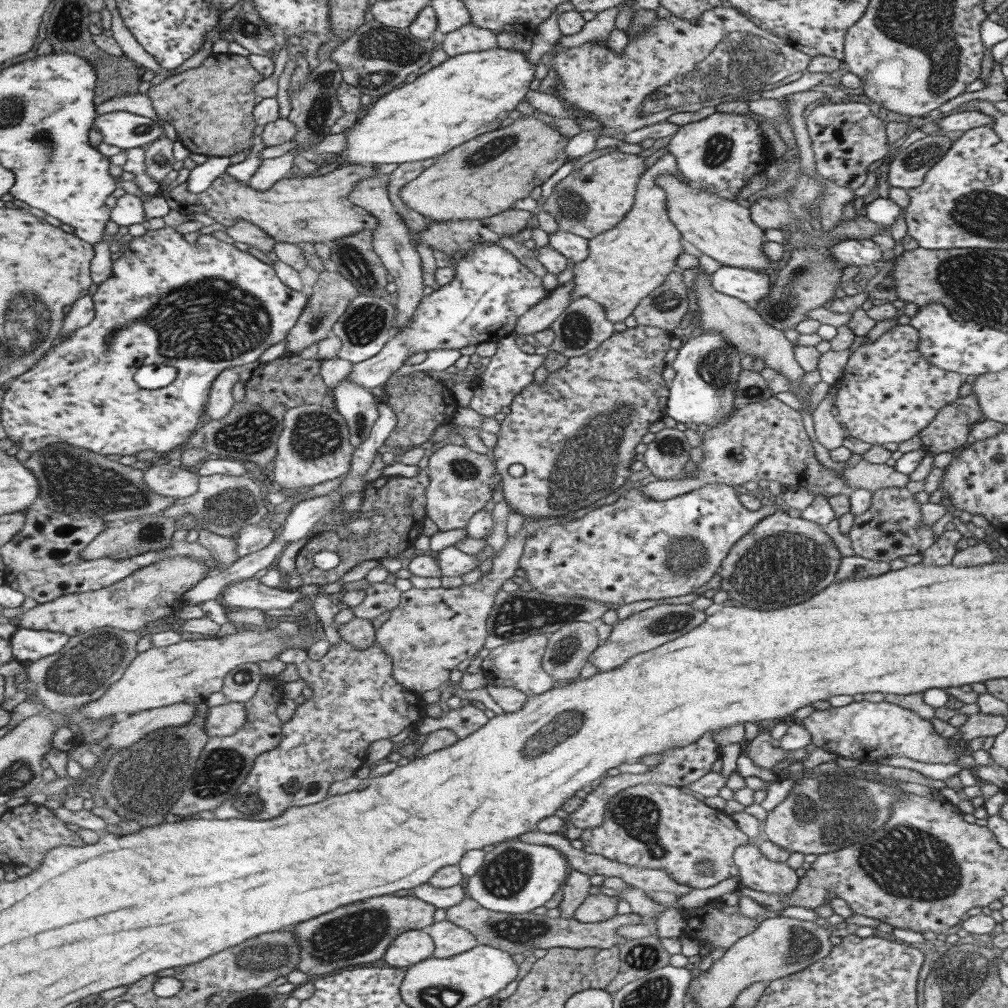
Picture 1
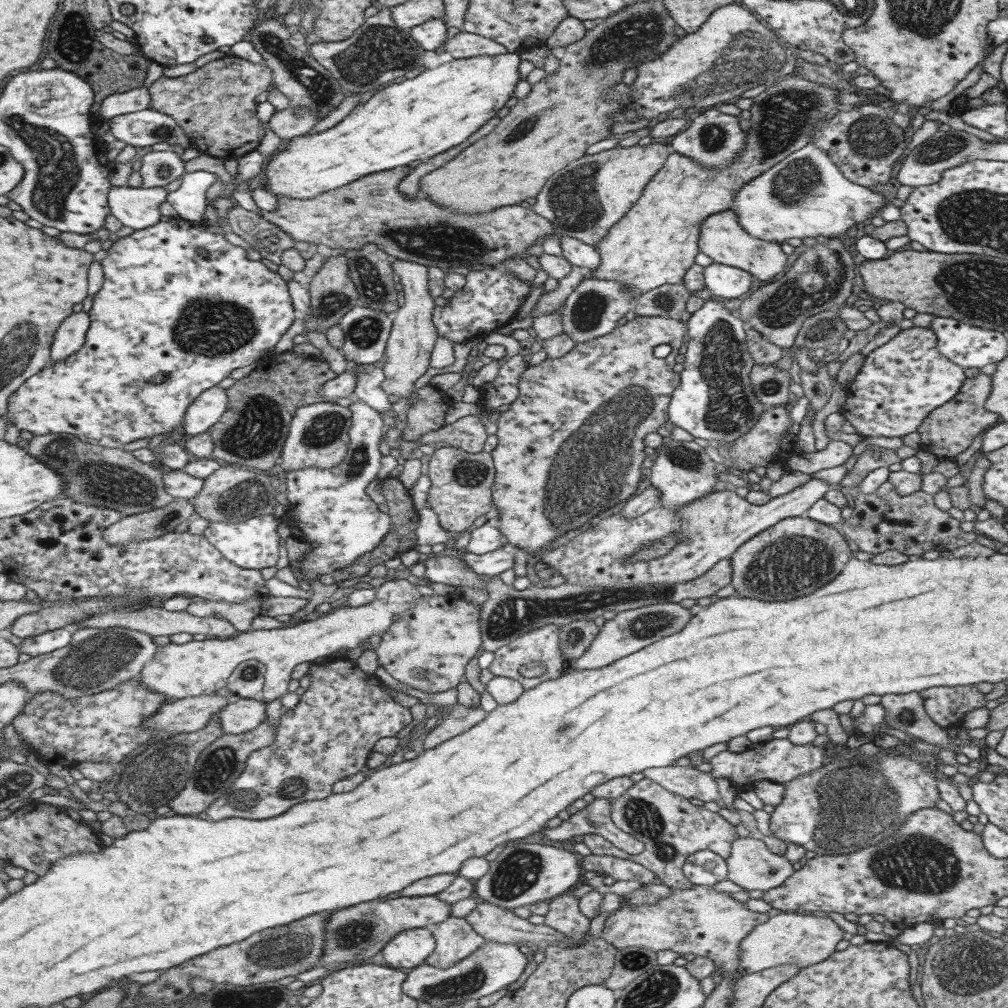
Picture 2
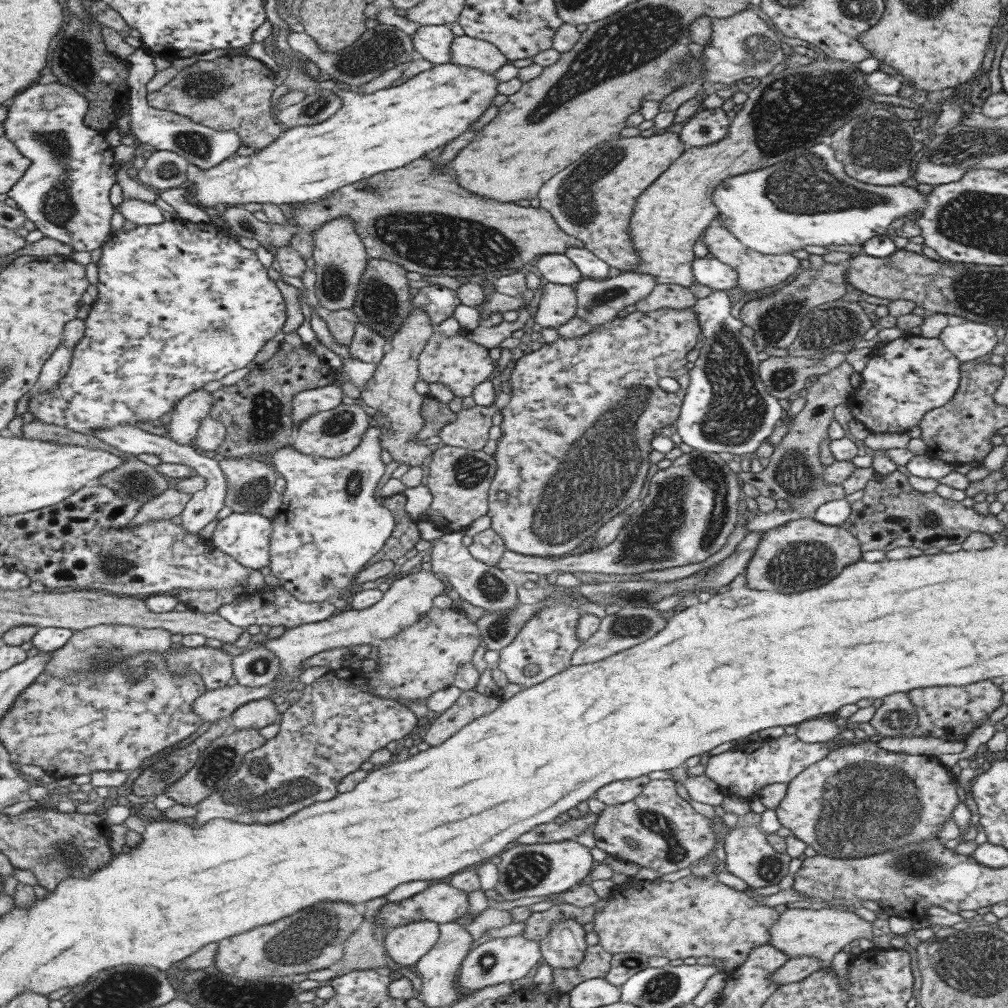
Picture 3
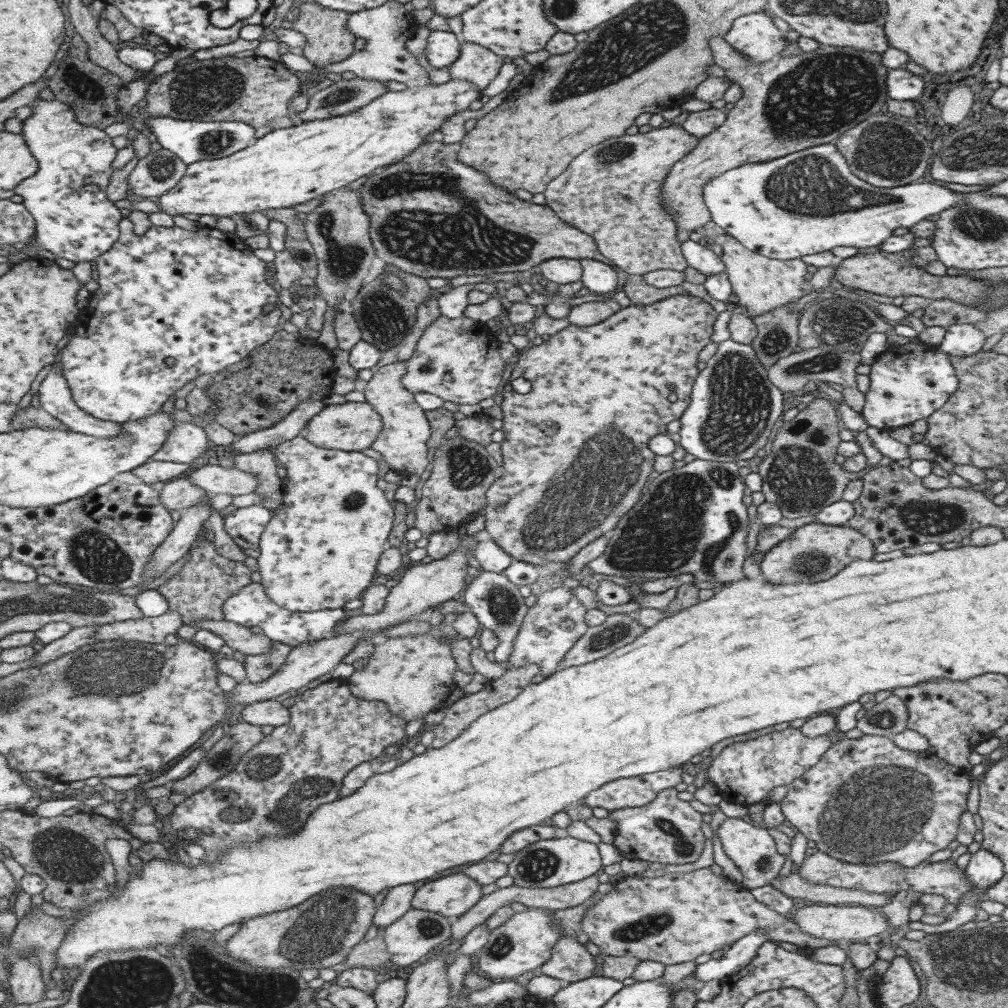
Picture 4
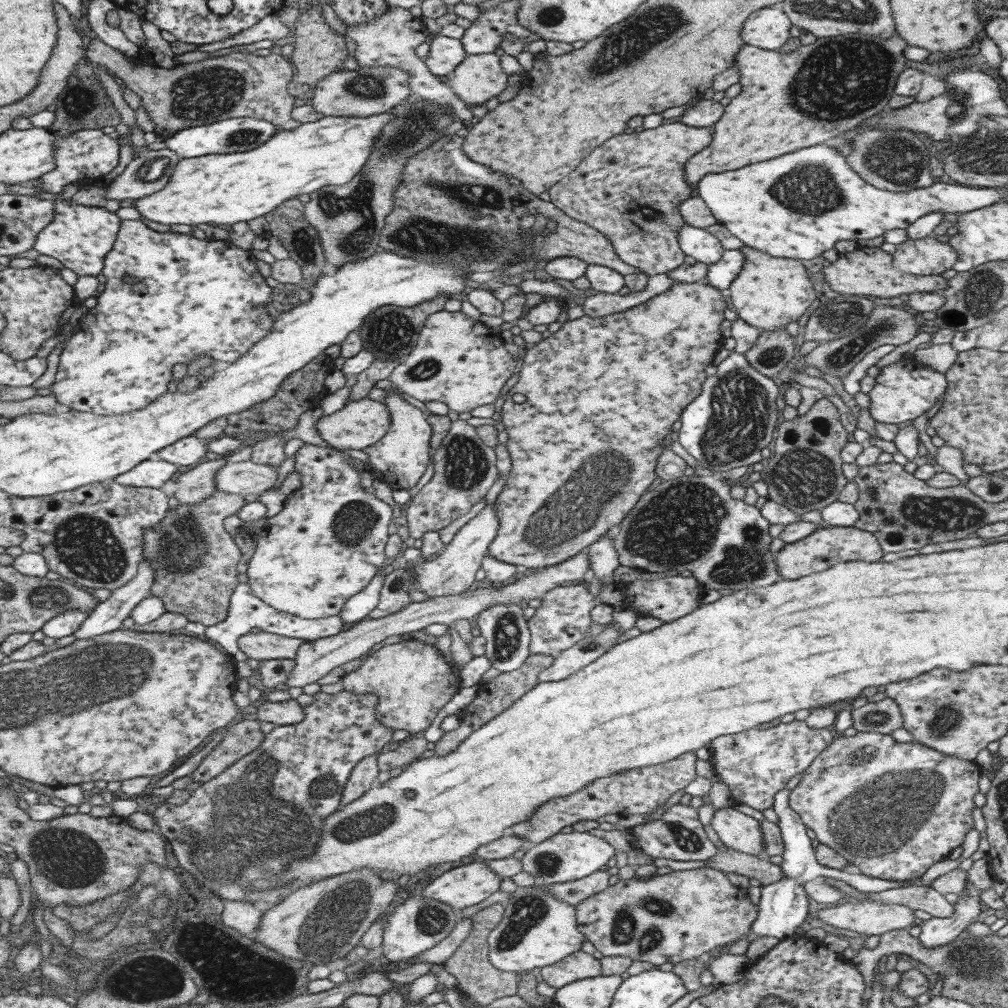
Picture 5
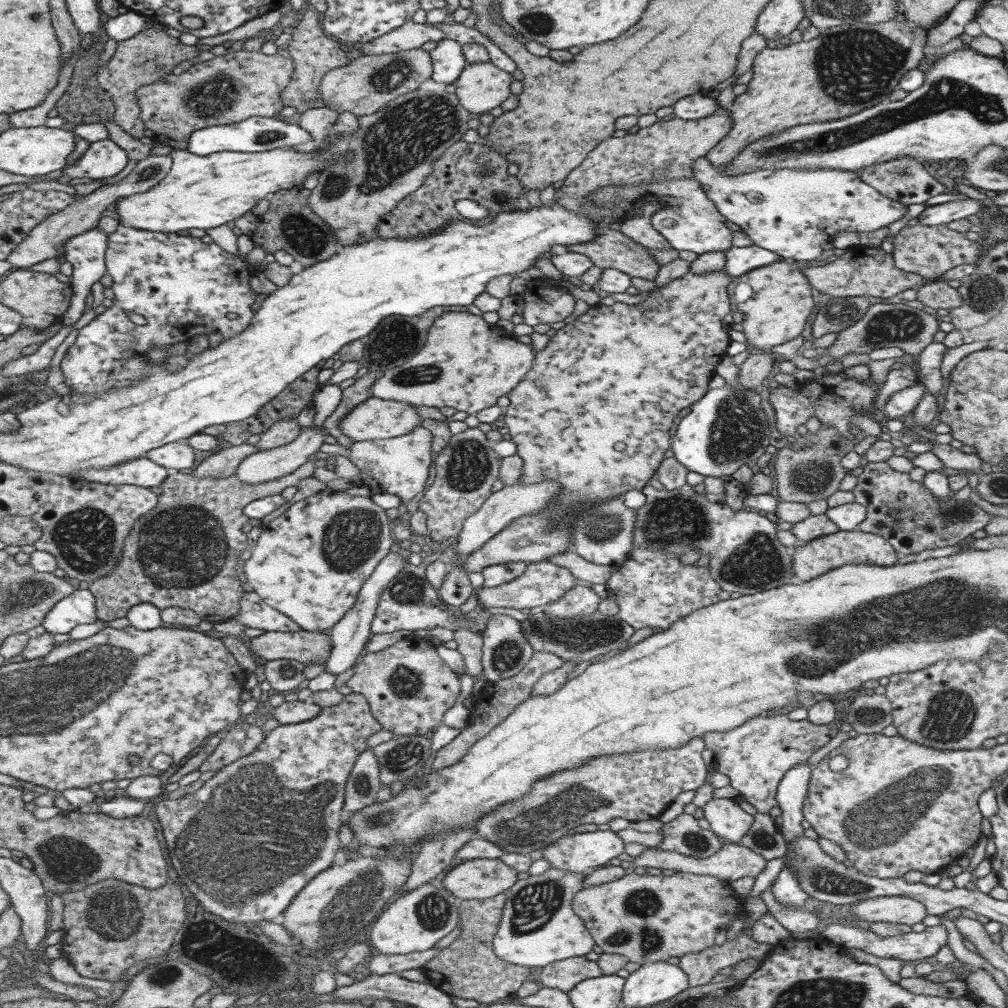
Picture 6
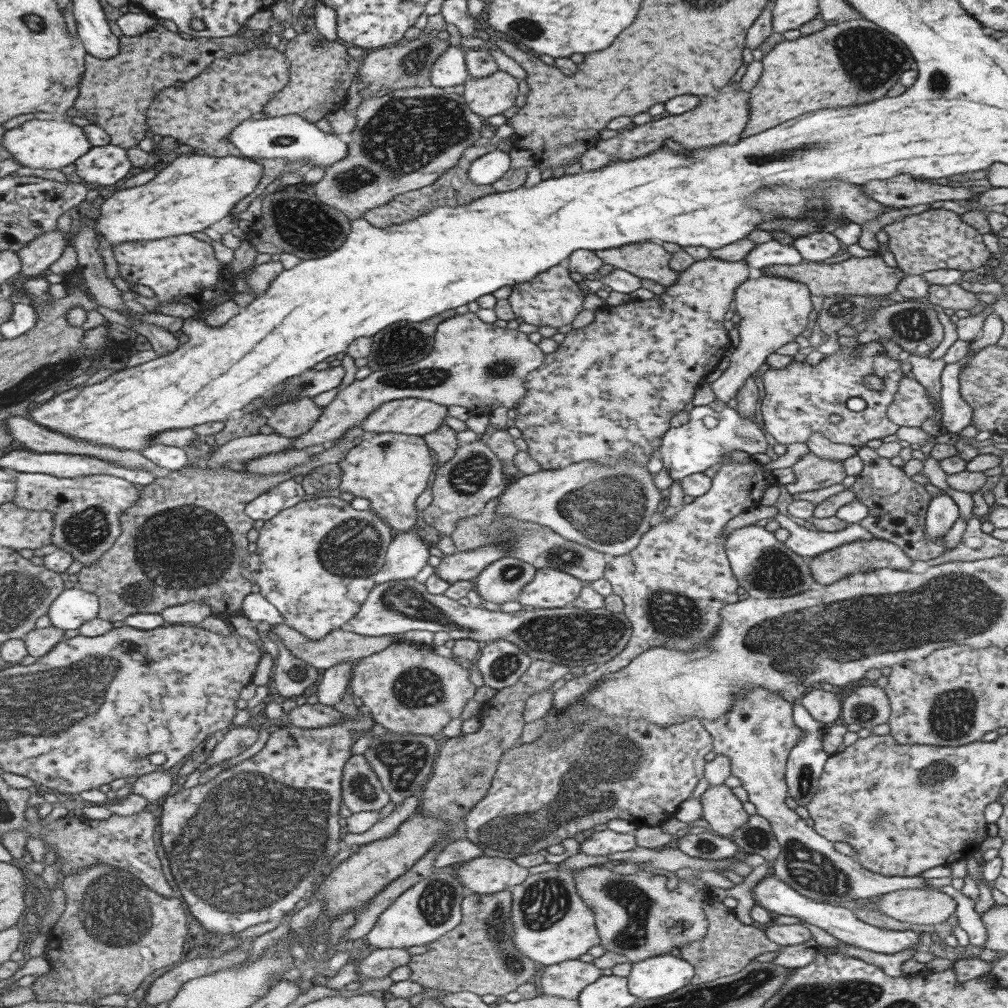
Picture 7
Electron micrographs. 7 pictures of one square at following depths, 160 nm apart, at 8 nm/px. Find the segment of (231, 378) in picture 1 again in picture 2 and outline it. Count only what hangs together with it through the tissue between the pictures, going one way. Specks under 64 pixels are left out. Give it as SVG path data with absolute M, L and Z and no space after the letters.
M215 386L203 392L185 415L185 421L183 421L185 432L192 436L208 432L221 422L228 407L229 396L225 388Z

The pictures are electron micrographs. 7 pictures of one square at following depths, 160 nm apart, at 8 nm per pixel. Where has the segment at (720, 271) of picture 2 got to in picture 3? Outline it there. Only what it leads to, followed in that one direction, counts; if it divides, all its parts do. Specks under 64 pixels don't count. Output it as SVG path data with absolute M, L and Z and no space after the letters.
M694 257L691 272L695 282L708 286L711 291L725 290L734 293L737 290L737 273L715 258Z

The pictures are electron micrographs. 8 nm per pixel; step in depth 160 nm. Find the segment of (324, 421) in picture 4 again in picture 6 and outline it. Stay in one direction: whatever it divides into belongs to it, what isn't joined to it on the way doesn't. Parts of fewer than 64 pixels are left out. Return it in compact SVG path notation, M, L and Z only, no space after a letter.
M370 397L343 418L341 429L357 443L413 432L421 421L413 406L407 403Z

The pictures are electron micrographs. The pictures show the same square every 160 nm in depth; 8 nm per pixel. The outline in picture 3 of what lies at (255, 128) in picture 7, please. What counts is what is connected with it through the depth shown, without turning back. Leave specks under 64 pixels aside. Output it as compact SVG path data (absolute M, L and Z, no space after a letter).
M139 47L138 52L126 59L130 62L130 77L128 80L131 88L128 104L130 105L131 119L129 133L135 135L143 144L152 145L155 150L170 150L184 156L190 164L197 165L204 170L213 168L221 164L225 159L233 156L241 148L242 140L236 130L222 130L209 128L204 124L193 122L188 116L152 108L147 104L149 93L147 92L147 82L155 76L155 56L145 49Z

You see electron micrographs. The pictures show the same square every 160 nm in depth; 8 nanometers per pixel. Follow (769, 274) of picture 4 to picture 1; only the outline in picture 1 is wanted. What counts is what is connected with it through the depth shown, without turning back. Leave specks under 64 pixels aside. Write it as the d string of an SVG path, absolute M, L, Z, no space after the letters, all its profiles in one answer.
M663 174L657 178L657 187L665 193L668 219L678 230L680 238L689 242L722 265L760 271L773 263L763 258L761 244L765 241L762 228L755 226L750 219L748 207L726 199L723 195L685 184L675 176Z

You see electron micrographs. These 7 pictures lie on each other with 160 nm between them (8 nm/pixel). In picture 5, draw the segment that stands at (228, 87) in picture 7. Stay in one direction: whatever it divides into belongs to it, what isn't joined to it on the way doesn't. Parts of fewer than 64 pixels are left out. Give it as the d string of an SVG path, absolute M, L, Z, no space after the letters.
M100 38L87 40L86 57L96 62L101 68L106 68L113 77L118 77L131 90L145 98L145 106L149 116L157 124L157 132L165 136L165 140L184 128L220 123L222 120L241 117L255 117L268 120L284 131L299 128L301 122L295 120L293 111L296 96L289 94L289 84L295 76L295 68L290 58L280 55L275 50L266 56L255 56L252 53L229 53L222 57L209 57L194 63L177 64L172 69L156 65L134 65L116 48L109 46Z

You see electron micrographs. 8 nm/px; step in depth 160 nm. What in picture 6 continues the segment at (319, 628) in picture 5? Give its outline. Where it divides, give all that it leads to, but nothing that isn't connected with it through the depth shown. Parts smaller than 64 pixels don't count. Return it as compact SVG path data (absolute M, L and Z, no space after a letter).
M255 591L245 593L241 600L241 614L235 618L246 627L267 632L299 632L303 629L287 614L267 604Z

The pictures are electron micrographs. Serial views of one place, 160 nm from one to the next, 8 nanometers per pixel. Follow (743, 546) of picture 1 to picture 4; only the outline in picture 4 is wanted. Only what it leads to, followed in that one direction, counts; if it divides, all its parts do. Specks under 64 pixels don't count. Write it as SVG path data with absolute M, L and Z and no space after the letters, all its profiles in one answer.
M818 522L805 524L791 532L791 536L780 540L764 552L758 567L762 577L771 584L797 584L819 582L839 572L846 564L855 560L871 560L874 548L863 534L842 526L828 526Z

